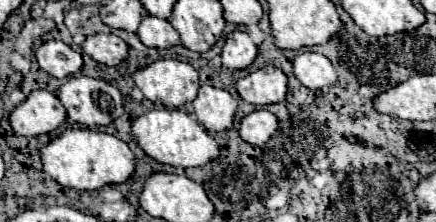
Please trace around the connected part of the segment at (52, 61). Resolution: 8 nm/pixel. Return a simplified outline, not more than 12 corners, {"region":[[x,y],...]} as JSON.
{"region":[[62,41],[36,51],[42,71],[64,79],[82,69],[82,55]]}

